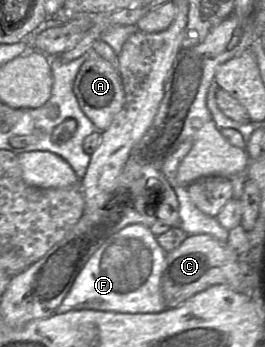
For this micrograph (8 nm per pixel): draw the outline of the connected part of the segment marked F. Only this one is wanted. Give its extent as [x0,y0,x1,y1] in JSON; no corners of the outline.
[55,224,167,313]

